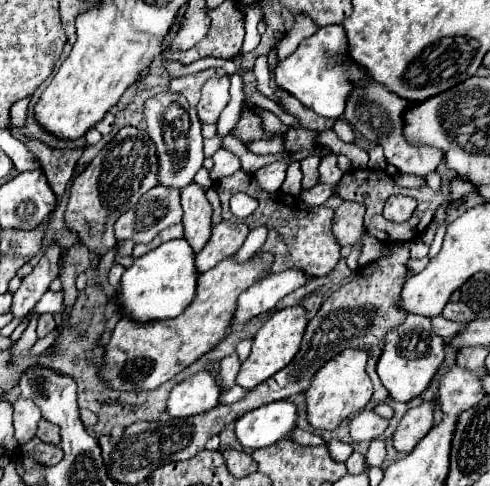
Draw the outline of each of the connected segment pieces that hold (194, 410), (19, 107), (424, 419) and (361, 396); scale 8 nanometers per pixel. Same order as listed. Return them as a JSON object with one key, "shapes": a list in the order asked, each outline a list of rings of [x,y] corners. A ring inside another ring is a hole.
{"shapes":[[[[201,370],[173,388],[167,402],[167,412],[173,418],[203,414],[217,406],[219,396],[221,396],[221,390],[215,380],[215,374]]],[[[23,98],[19,102],[15,102],[11,106],[11,122],[15,126],[23,126],[27,120],[27,106],[29,106],[29,98]]],[[[423,402],[405,412],[393,434],[397,452],[411,452],[425,438],[425,434],[433,428],[433,412],[435,402]]],[[[345,348],[339,356],[331,358],[325,368],[321,368],[315,376],[311,386],[305,390],[307,398],[307,420],[315,428],[323,430],[333,430],[345,420],[347,416],[359,412],[361,408],[367,406],[367,402],[373,396],[373,384],[371,378],[367,376],[367,350],[361,348]]]]}

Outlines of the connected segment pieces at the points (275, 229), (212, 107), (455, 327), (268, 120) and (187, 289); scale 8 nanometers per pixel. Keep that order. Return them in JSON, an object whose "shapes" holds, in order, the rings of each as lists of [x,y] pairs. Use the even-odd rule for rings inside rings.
{"shapes":[[[[237,170],[235,174],[219,180],[219,184],[215,184],[219,198],[221,198],[221,206],[223,206],[223,220],[231,220],[231,210],[229,210],[229,198],[237,192],[245,192],[253,198],[259,200],[259,208],[245,218],[245,224],[249,228],[257,228],[259,224],[265,224],[269,228],[267,234],[267,242],[263,244],[263,252],[273,252],[275,254],[275,262],[271,272],[281,272],[287,268],[303,268],[307,274],[311,276],[325,276],[329,274],[335,264],[341,258],[341,244],[335,240],[333,232],[331,232],[331,220],[333,220],[333,210],[327,206],[309,206],[303,200],[299,200],[299,196],[291,196],[285,192],[275,192],[275,194],[267,194],[261,192],[253,174],[245,172],[245,170]]],[[[229,76],[209,78],[201,88],[201,100],[197,104],[199,120],[207,124],[217,124],[221,110],[229,104]]],[[[435,316],[435,318],[431,318],[431,326],[433,326],[433,332],[435,332],[435,334],[439,334],[439,336],[445,338],[445,340],[449,340],[449,338],[455,336],[455,332],[459,332],[465,324],[451,322],[451,320],[443,318],[443,316]]],[[[259,108],[259,116],[263,116],[263,128],[267,128],[267,132],[275,134],[275,132],[283,132],[283,128],[287,128],[275,114],[271,114],[269,110],[261,110]]],[[[185,238],[169,240],[147,252],[141,258],[135,258],[133,266],[125,270],[121,278],[121,288],[117,290],[117,300],[123,308],[123,314],[133,320],[165,320],[179,316],[197,294],[197,268],[195,268],[195,252],[187,244]]]]}

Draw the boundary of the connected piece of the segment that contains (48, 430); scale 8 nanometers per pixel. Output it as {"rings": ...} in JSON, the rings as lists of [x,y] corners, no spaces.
{"rings":[[[41,420],[41,422],[39,422],[39,428],[37,428],[37,438],[41,438],[43,442],[49,442],[49,444],[59,446],[59,444],[61,444],[59,426],[57,426],[57,424],[51,424],[51,422],[47,422],[47,420]]]}

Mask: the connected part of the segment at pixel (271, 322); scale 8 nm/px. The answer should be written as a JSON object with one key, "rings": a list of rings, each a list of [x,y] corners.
{"rings":[[[291,306],[291,308],[277,310],[253,336],[251,354],[241,364],[237,384],[251,390],[257,384],[265,382],[267,378],[271,378],[273,374],[277,374],[279,370],[283,370],[299,352],[299,346],[301,346],[301,340],[303,340],[303,334],[305,334],[305,326],[307,326],[307,310],[303,306]]]}

